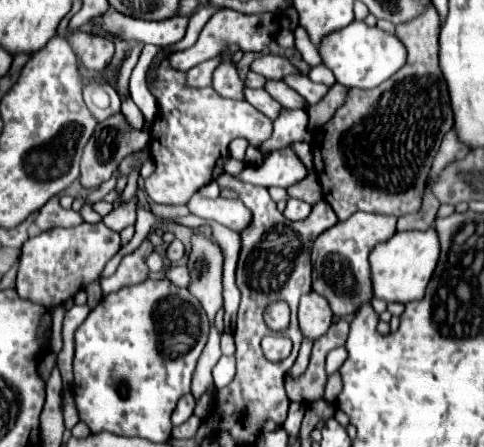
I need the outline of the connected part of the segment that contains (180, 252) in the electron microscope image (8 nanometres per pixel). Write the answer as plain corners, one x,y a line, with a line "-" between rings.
172,240
172,242
168,244
168,248
166,248
166,258
174,264
174,262
178,262
182,256
184,256
184,244
182,244
180,240

